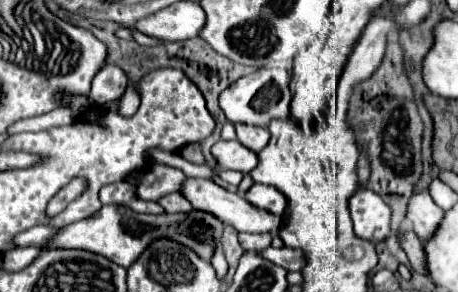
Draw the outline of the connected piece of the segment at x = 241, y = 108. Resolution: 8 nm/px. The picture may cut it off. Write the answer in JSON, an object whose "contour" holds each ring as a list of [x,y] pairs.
{"contour":[[[260,68],[248,76],[238,78],[220,94],[220,108],[224,110],[230,122],[254,124],[254,126],[268,126],[270,118],[282,118],[290,114],[290,90],[292,72],[286,68]]]}

